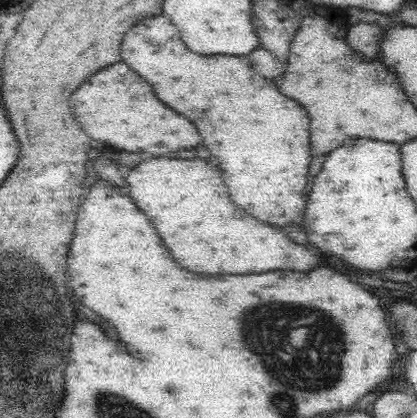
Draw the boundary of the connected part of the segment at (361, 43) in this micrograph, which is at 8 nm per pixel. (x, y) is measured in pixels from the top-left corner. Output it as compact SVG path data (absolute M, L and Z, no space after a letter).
M360 20L350 28L346 42L353 50L361 52L365 58L375 58L377 52L380 52L384 30L385 28L375 22Z

